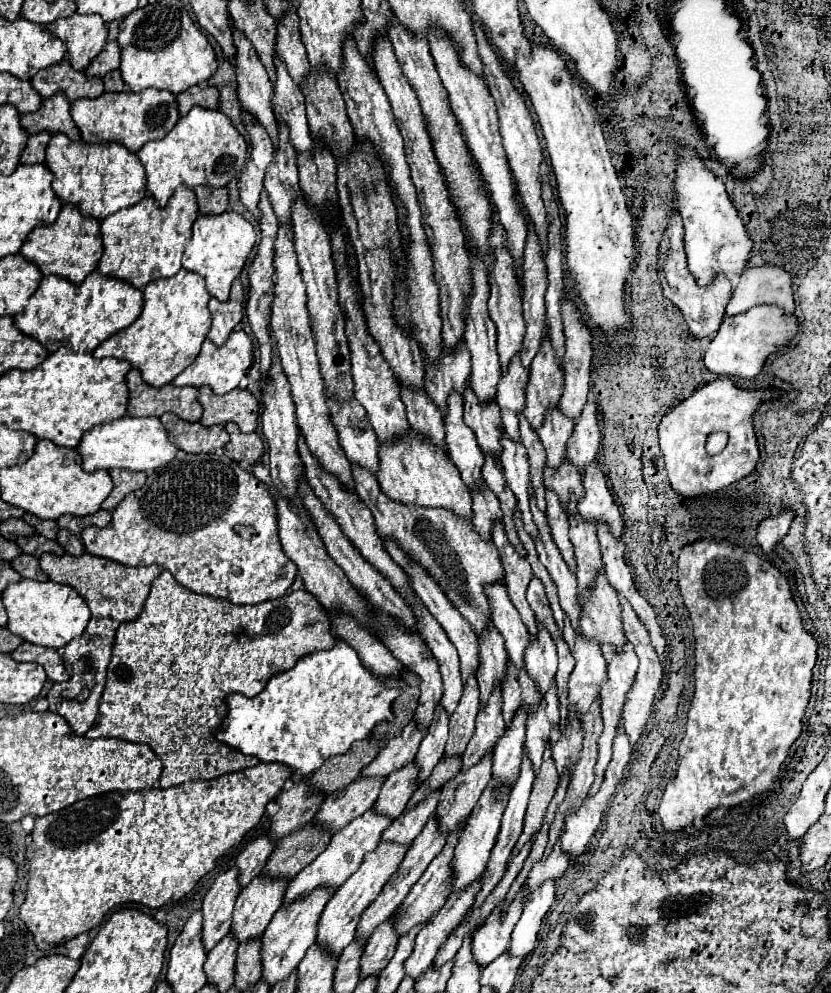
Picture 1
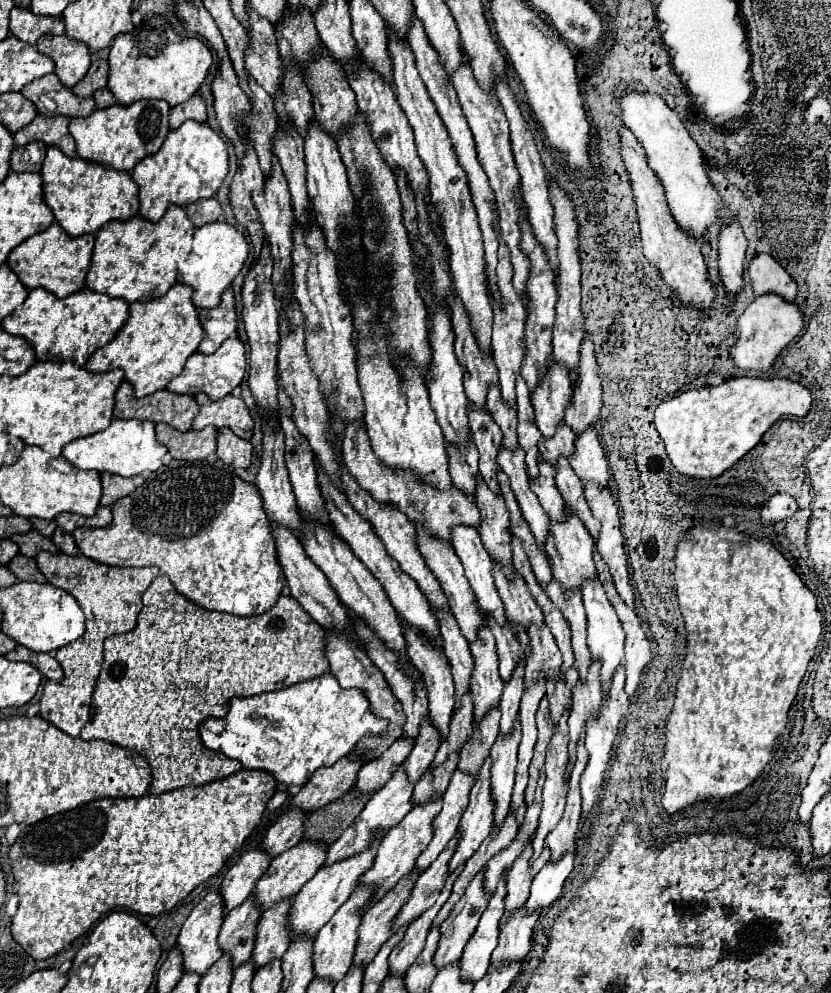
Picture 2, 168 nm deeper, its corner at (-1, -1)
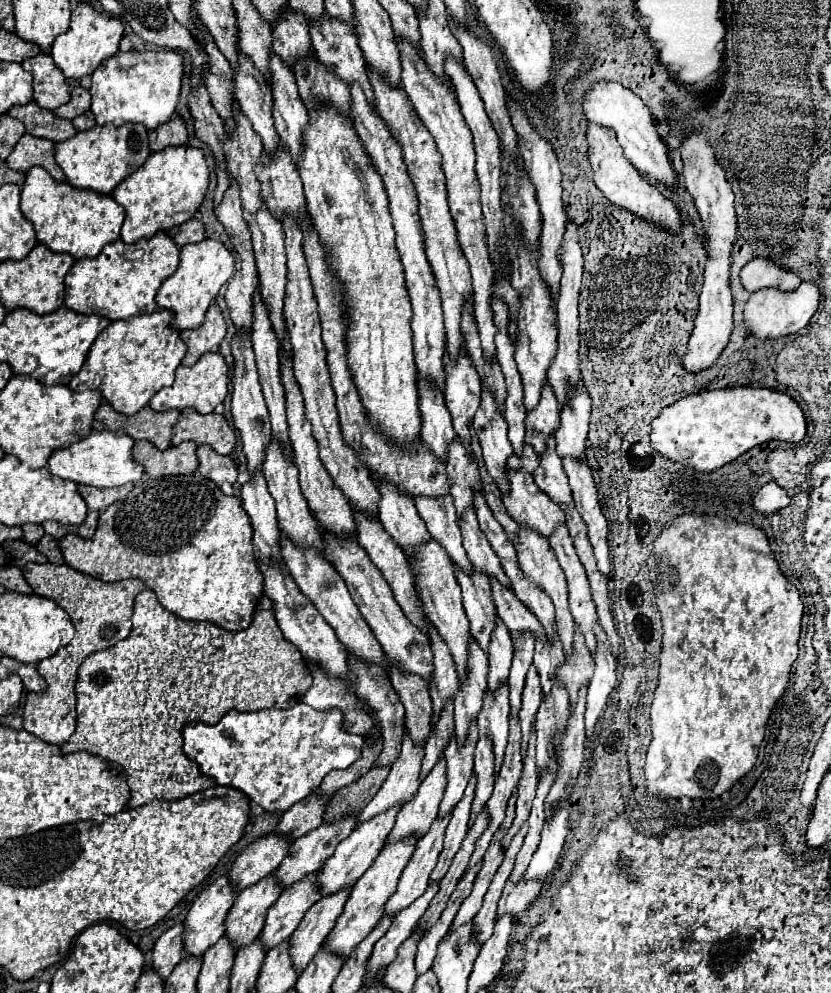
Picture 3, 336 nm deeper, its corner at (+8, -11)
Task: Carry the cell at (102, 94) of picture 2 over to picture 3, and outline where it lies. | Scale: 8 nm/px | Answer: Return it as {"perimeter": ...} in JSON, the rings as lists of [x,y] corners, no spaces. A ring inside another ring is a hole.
{"perimeter":[[[87,111],[87,113],[79,115],[79,117],[75,117],[75,119],[73,119],[73,125],[77,127],[77,131],[91,129],[91,127],[95,127],[95,115],[93,115],[91,111]]]}

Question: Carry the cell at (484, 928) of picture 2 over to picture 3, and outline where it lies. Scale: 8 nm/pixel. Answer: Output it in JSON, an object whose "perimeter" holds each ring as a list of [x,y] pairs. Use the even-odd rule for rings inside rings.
{"perimeter":[[[527,823],[517,833],[517,837],[513,837],[509,849],[505,851],[505,859],[503,859],[501,867],[497,869],[497,873],[495,873],[491,885],[489,885],[489,891],[485,895],[485,901],[483,901],[483,907],[473,917],[473,935],[475,935],[475,941],[479,945],[493,935],[493,927],[495,927],[495,919],[497,919],[497,901],[499,901],[499,897],[503,893],[503,887],[505,887],[505,881],[509,879],[509,873],[513,869],[515,855],[521,849],[521,843],[523,843],[523,837],[525,837],[525,827],[527,827]]]}

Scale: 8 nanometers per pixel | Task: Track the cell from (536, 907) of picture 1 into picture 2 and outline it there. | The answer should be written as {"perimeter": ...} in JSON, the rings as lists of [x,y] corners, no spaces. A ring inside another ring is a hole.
{"perimeter":[[[568,851],[556,861],[548,861],[532,881],[526,907],[528,909],[550,907],[560,897],[564,881],[568,879],[572,867],[574,867],[574,851]]]}

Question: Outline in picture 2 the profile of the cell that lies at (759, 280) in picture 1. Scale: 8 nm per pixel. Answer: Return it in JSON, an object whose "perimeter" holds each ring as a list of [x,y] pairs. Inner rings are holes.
{"perimeter":[[[758,253],[748,267],[748,275],[752,279],[754,295],[764,295],[764,293],[778,293],[786,301],[794,301],[798,293],[796,281],[786,273],[786,269],[774,261],[768,253]]]}

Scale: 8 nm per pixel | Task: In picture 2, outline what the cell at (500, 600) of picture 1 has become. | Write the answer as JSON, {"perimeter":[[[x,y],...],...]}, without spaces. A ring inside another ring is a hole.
{"perimeter":[[[454,527],[452,545],[464,565],[466,579],[470,579],[470,587],[472,587],[480,607],[486,613],[492,613],[492,617],[502,625],[506,621],[506,613],[504,613],[502,599],[498,597],[494,579],[492,579],[494,563],[492,563],[488,551],[482,547],[478,531],[474,527]]]}

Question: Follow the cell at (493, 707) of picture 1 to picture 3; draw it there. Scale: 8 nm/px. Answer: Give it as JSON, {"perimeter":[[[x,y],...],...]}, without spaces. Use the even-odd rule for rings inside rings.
{"perimeter":[[[429,541],[429,545],[425,545],[425,549],[421,549],[421,569],[417,569],[417,565],[411,565],[413,573],[415,573],[415,581],[417,581],[417,589],[425,601],[425,609],[429,613],[429,621],[435,625],[437,633],[443,637],[443,641],[447,643],[453,661],[457,665],[461,683],[467,681],[469,677],[469,645],[473,643],[473,635],[469,629],[469,619],[465,615],[463,609],[463,601],[461,601],[461,587],[457,585],[455,579],[455,567],[453,561],[449,559],[449,555],[445,553],[445,549],[441,549],[441,545],[437,545],[437,541]]]}

